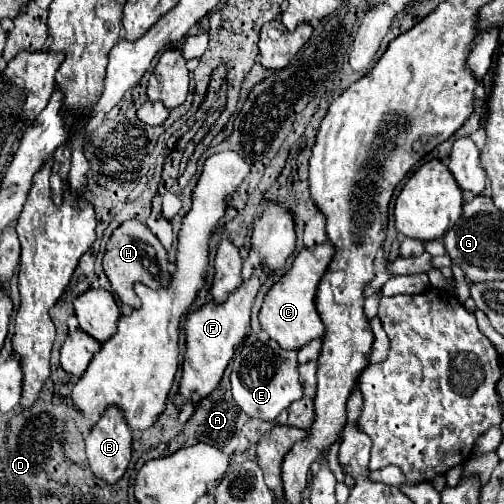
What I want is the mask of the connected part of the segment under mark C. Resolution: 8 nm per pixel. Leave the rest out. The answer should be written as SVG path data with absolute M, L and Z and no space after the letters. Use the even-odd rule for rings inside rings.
M327 242L317 244L315 248L303 248L297 258L293 260L293 266L289 272L281 276L281 280L267 292L265 302L259 312L259 322L261 328L281 346L281 348L291 348L299 350L303 344L311 342L313 338L321 338L325 332L325 326L319 318L317 306L315 306L315 296L317 296L317 286L319 278L323 278L323 272L327 270L327 264L331 262L331 256L335 254L335 246Z

